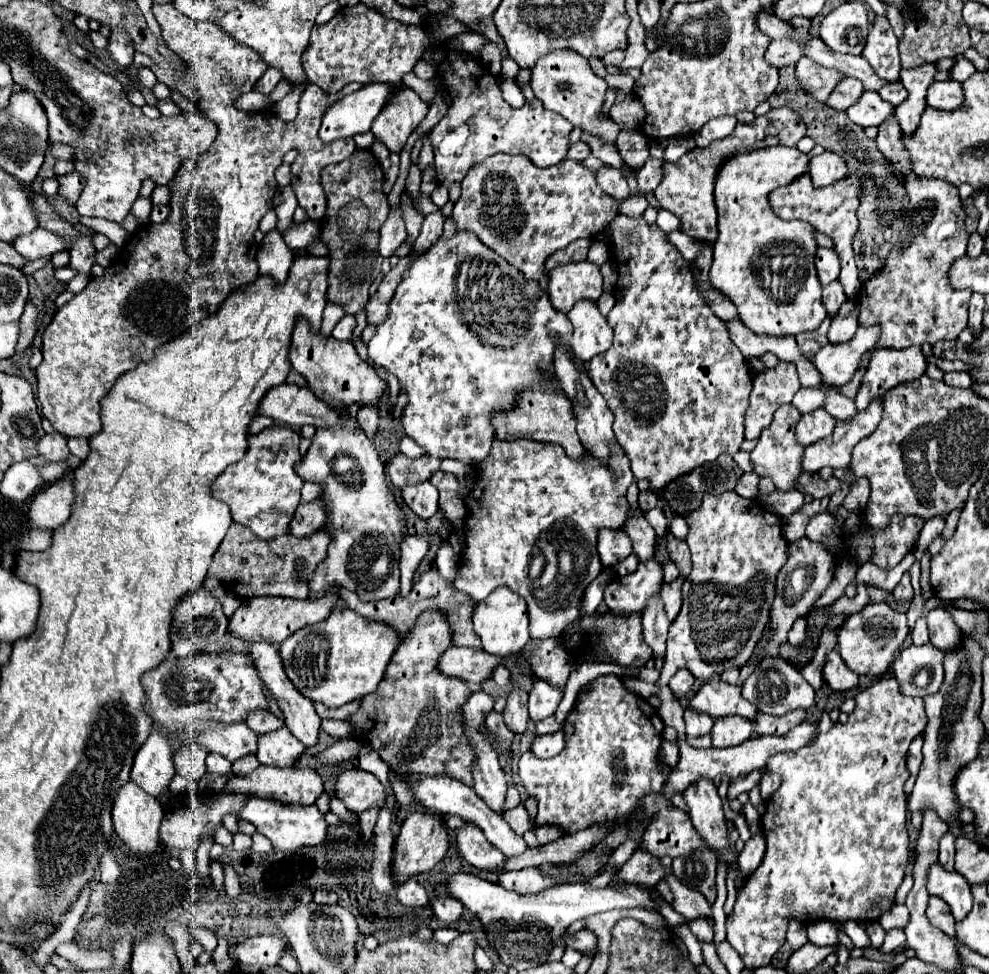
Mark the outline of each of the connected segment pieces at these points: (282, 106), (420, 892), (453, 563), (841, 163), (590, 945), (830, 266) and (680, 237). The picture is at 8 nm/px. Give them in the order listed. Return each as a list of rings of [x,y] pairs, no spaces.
[[[297,88],[293,92],[289,92],[283,100],[279,100],[275,104],[275,110],[277,110],[277,116],[285,122],[291,122],[295,116],[297,116],[297,104],[299,104],[299,96],[301,96],[303,88]]]
[[[413,878],[405,880],[405,884],[399,884],[395,888],[395,896],[403,906],[419,908],[419,906],[427,906],[429,904],[429,896],[427,896],[425,888],[421,884],[417,884],[417,880],[413,880]]]
[[[443,540],[441,548],[439,548],[439,552],[437,552],[435,564],[437,564],[439,574],[441,574],[449,584],[453,584],[453,582],[455,582],[455,576],[457,576],[457,560],[455,560],[455,556],[453,556],[453,548],[449,546],[449,542]]]
[[[823,152],[815,158],[811,158],[809,172],[813,176],[813,184],[819,188],[819,186],[827,186],[835,180],[841,180],[847,174],[847,168],[845,168],[845,160],[841,160],[841,156],[837,156],[835,152]]]
[[[583,928],[581,932],[575,932],[573,936],[563,936],[563,942],[567,944],[567,946],[571,946],[571,948],[575,948],[575,950],[579,950],[581,954],[585,954],[585,956],[591,956],[591,958],[595,958],[597,954],[599,954],[599,944],[597,944],[597,936],[595,936],[595,932],[591,932],[591,930],[587,930],[587,928]]]
[[[819,248],[815,256],[815,268],[821,284],[829,284],[839,276],[839,256],[831,248]]]
[[[671,232],[669,234],[669,242],[681,252],[681,256],[685,258],[685,260],[689,260],[689,262],[693,262],[695,258],[697,258],[697,252],[699,250],[705,250],[707,246],[711,248],[713,246],[713,242],[695,242],[695,240],[691,240],[689,236],[685,236],[683,232]]]

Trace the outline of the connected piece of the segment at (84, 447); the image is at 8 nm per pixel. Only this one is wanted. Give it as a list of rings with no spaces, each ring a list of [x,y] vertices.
[[[69,438],[67,446],[69,446],[71,454],[77,456],[77,458],[81,458],[81,460],[85,460],[87,454],[89,454],[89,442],[83,440],[83,438]]]

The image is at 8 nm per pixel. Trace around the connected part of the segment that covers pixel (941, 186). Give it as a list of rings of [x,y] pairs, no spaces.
[[[889,116],[885,124],[879,124],[877,146],[887,162],[897,170],[899,180],[909,194],[909,220],[901,230],[897,246],[883,262],[881,274],[865,282],[857,296],[861,314],[859,324],[881,324],[883,332],[875,348],[909,348],[913,344],[935,344],[937,340],[957,338],[967,326],[967,304],[971,290],[953,290],[949,286],[947,272],[951,264],[965,254],[969,234],[965,232],[965,210],[961,206],[957,188],[945,180],[917,178],[911,172],[911,160],[903,144],[899,142],[901,128],[897,128],[897,116]]]

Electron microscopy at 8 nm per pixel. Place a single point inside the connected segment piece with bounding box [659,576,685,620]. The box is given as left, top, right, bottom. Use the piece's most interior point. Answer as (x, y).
(670, 593)

